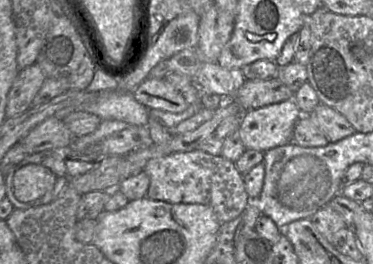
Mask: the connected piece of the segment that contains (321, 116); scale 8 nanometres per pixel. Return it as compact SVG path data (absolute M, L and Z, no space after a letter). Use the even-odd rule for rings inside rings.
M322 103L309 114L309 117L328 139L329 143L337 142L356 132L342 114Z

